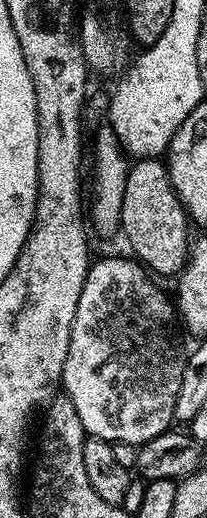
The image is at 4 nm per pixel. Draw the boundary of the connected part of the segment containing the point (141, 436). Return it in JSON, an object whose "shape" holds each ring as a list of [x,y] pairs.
{"shape":[[[101,258],[90,265],[85,287],[79,296],[79,308],[71,328],[61,381],[64,393],[79,414],[86,435],[110,444],[126,442],[137,448],[170,429],[185,362],[177,355],[169,339],[169,330],[165,327],[169,310],[171,314],[170,299],[168,302],[151,283],[145,282],[141,275],[142,267],[133,262],[125,258]]]}

